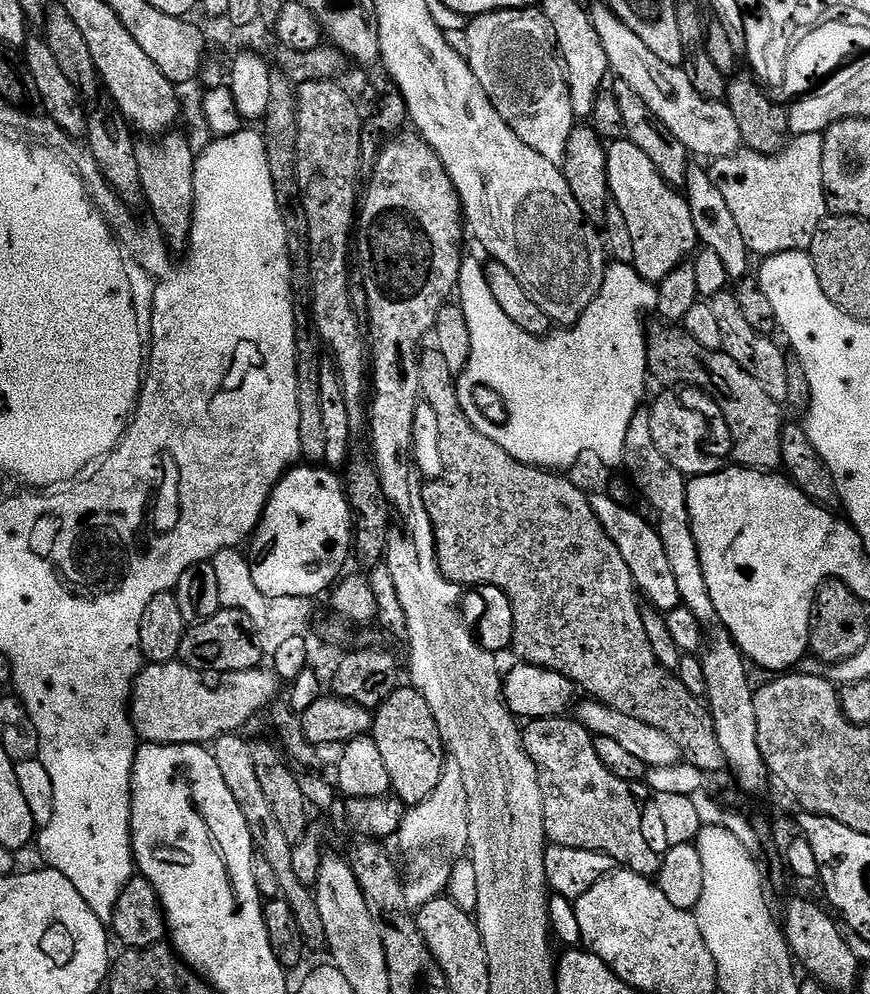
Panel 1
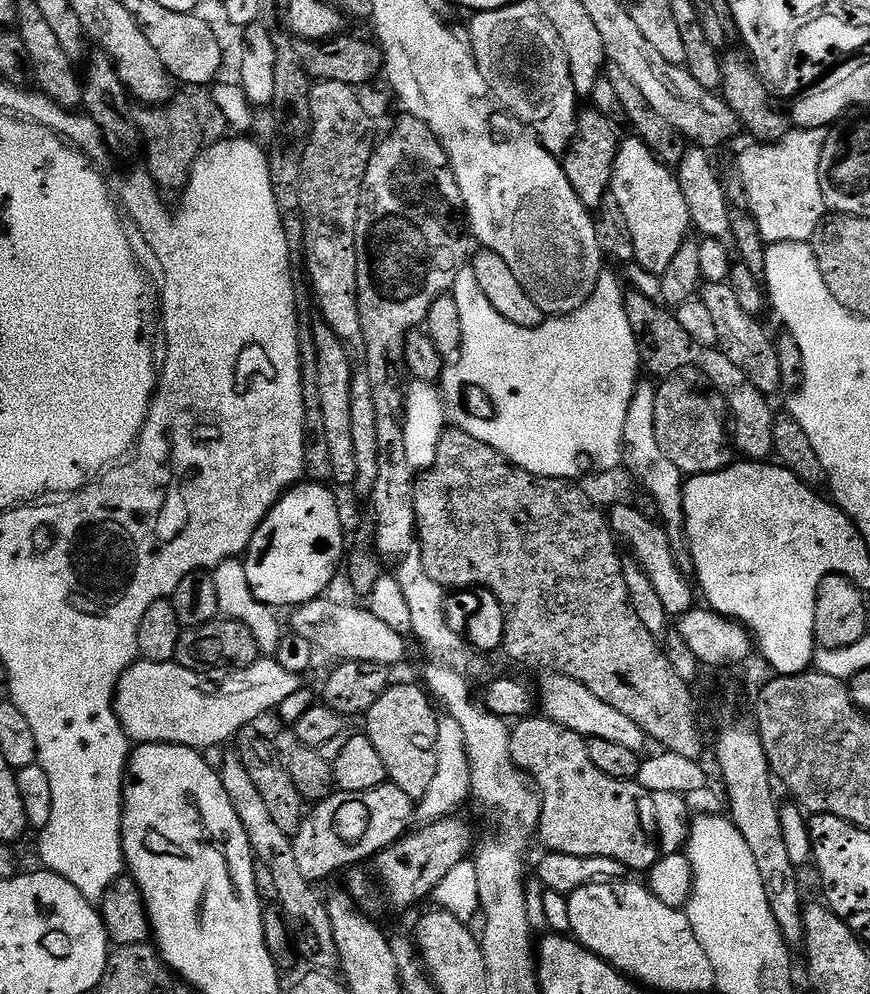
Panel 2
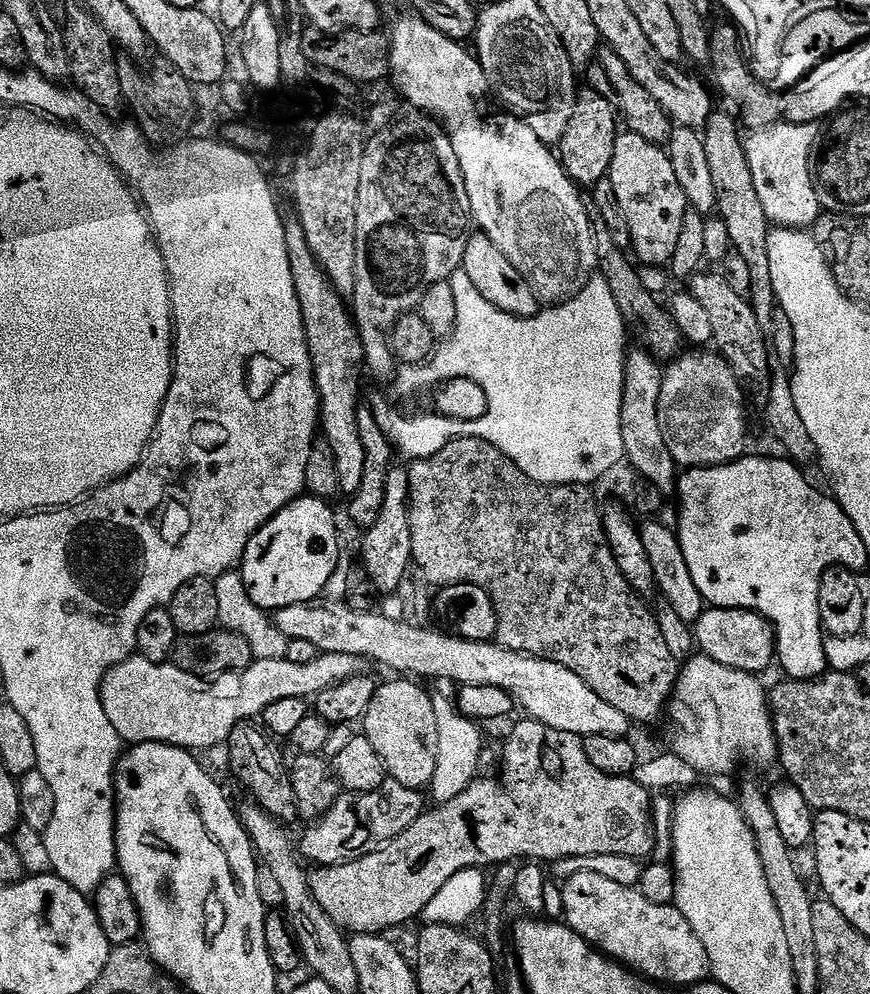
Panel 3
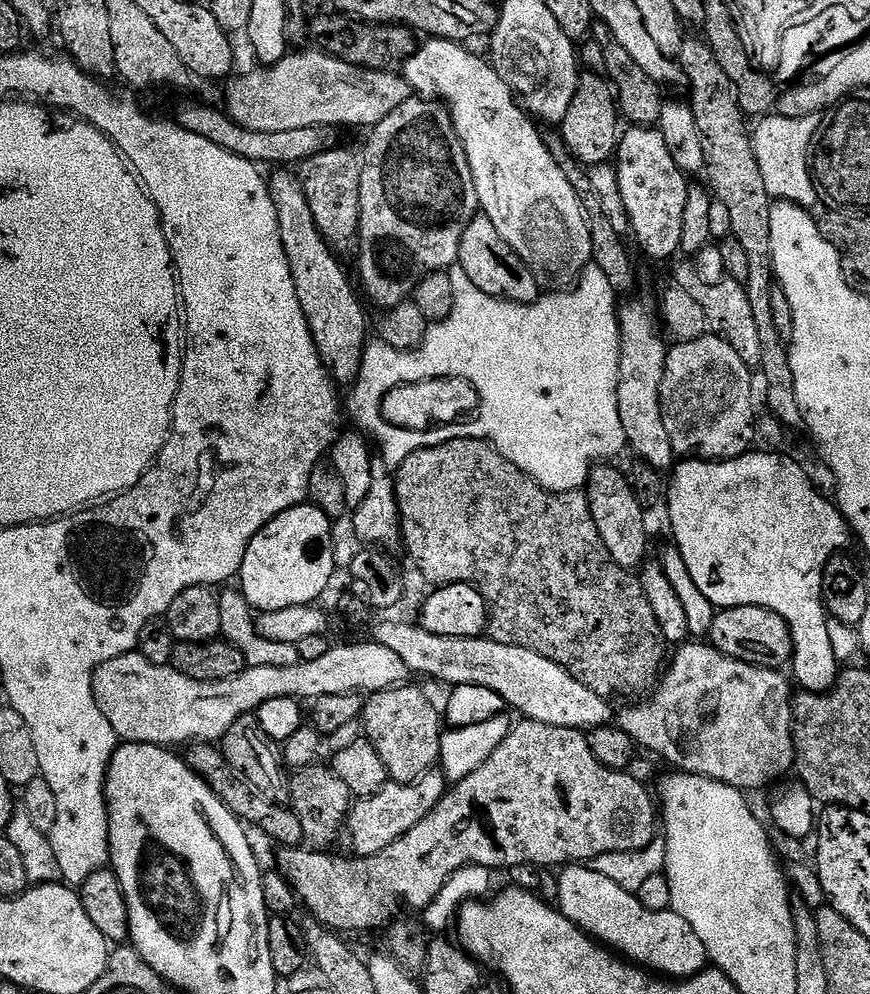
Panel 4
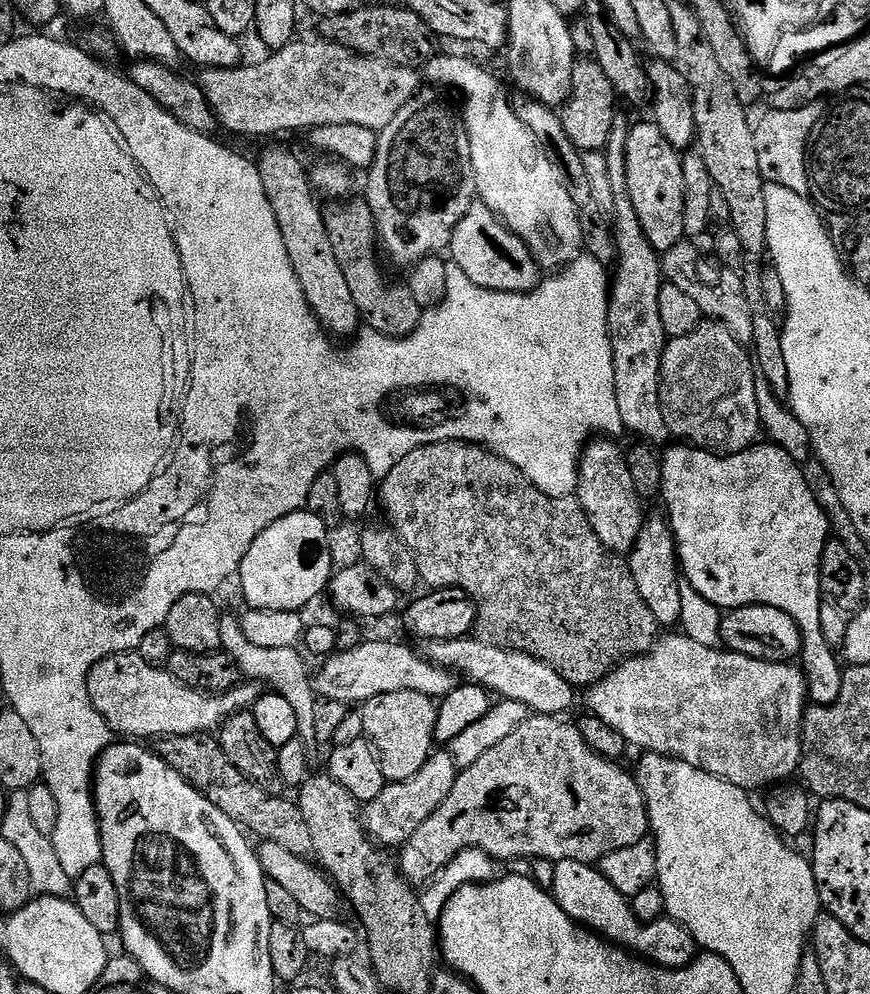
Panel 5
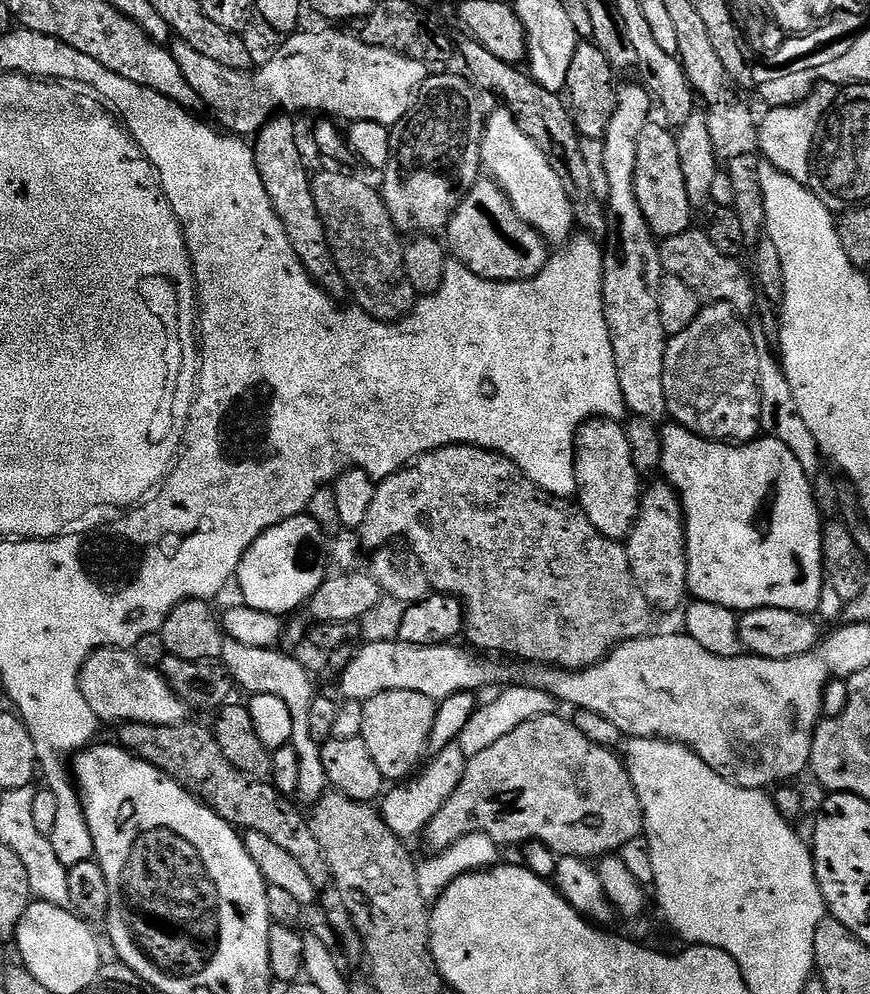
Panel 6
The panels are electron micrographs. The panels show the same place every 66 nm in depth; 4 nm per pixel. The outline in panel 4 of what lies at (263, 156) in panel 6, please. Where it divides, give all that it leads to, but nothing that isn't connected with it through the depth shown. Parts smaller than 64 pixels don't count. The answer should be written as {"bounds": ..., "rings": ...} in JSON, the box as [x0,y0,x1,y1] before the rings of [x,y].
{"bounds":[267,170,370,386],"rings":[[[292,170],[273,172],[276,173],[272,180],[270,176],[267,181],[268,193],[274,202],[274,214],[278,214],[278,234],[282,238],[282,250],[286,250],[286,262],[290,262],[290,278],[294,278],[298,306],[302,306],[302,314],[306,314],[314,346],[320,361],[328,367],[329,376],[337,385],[351,386],[356,383],[364,349],[370,343],[365,305],[354,284],[352,289],[343,266],[336,261],[337,253],[322,238],[318,224],[314,222],[314,214],[310,211],[310,202],[306,202],[299,175]]]}

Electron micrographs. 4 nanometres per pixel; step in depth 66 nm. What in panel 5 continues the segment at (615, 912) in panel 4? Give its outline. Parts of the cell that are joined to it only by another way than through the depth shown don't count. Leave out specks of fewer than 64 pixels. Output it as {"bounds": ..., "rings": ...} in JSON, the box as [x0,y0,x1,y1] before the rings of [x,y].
{"bounds":[551,860,698,968],"rings":[[[577,860],[555,861],[554,884],[551,894],[566,910],[566,914],[575,924],[582,924],[585,928],[596,933],[597,936],[604,937],[605,940],[651,962],[659,964],[662,968],[684,968],[690,961],[696,959],[698,955],[698,945],[695,938],[681,926],[678,921],[671,918],[661,918],[649,924],[643,924],[634,914],[629,897],[623,896],[610,881],[603,876],[599,867],[578,862]]]}

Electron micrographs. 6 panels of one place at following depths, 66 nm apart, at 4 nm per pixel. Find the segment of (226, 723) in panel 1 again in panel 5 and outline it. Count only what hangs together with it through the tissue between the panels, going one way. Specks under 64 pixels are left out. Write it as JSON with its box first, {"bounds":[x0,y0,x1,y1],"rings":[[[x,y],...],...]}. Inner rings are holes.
{"bounds":[88,639,457,738],"rings":[[[370,639],[356,649],[337,651],[321,663],[324,665],[317,672],[315,669],[314,687],[317,697],[349,706],[362,706],[370,698],[378,698],[378,694],[394,694],[401,690],[410,690],[433,698],[449,696],[456,688],[457,677],[449,669],[433,664],[417,649],[416,652],[404,644]],[[119,652],[116,656],[107,656],[102,662],[98,662],[90,670],[88,675],[88,693],[90,702],[98,714],[112,729],[113,733],[122,735],[124,738],[144,738],[140,736],[156,736],[163,738],[166,736],[177,736],[178,734],[194,734],[195,732],[211,733],[219,729],[220,725],[235,712],[243,712],[251,709],[253,704],[262,695],[261,685],[255,682],[241,682],[229,692],[219,694],[209,694],[199,692],[174,678],[163,667],[151,668],[140,654],[129,654]]]}

